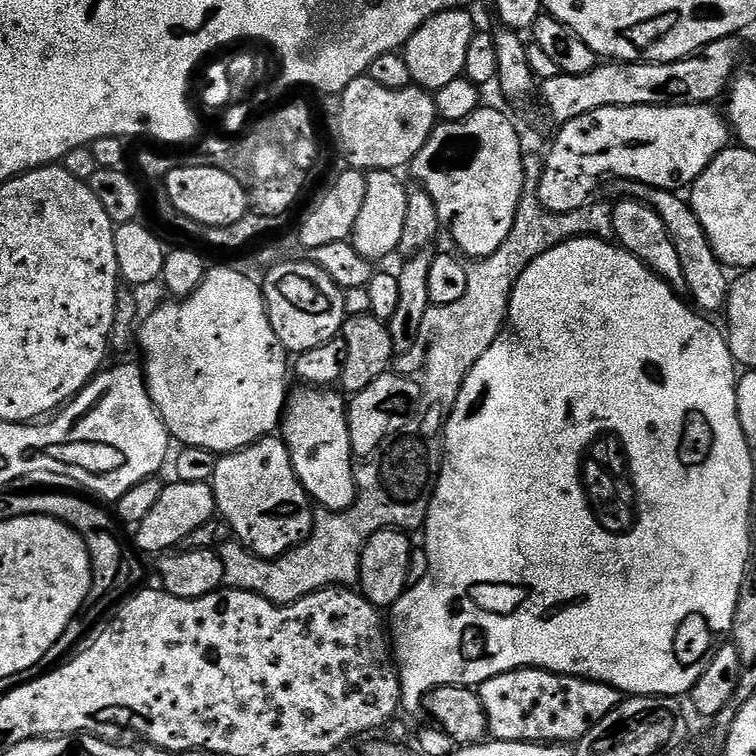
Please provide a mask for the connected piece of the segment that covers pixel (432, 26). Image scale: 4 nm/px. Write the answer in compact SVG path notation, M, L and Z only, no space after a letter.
M468 10L439 12L434 14L434 18L427 20L408 39L408 43L402 49L402 55L415 87L423 88L434 94L438 90L442 90L442 86L454 82L454 78L464 75L470 38L474 38L474 34L478 30L478 24L472 21L472 14Z

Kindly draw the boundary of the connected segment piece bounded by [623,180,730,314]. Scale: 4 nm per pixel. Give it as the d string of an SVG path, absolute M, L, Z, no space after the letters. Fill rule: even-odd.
M637 180L627 181L623 185L623 195L630 200L642 200L649 204L656 213L666 222L666 230L674 242L674 250L678 250L678 258L682 262L682 274L686 278L688 287L687 295L692 296L691 303L701 313L713 314L723 313L728 307L728 290L730 287L730 276L725 265L721 264L712 248L710 238L706 230L702 230L702 222L698 222L698 214L694 214L691 203L683 200L680 192L671 192L661 188L651 188L645 184L639 184Z

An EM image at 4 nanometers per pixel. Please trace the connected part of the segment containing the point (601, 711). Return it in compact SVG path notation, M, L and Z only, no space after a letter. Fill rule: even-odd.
M515 668L512 672L503 672L487 680L485 684L479 685L478 691L482 706L486 710L491 739L505 740L506 742L542 742L543 744L572 744L573 742L579 742L595 724L602 722L602 718L606 718L606 714L610 714L622 702L621 692L617 688L611 688L608 684L600 684L597 680L582 680L578 676L562 676L558 672L547 672L545 668Z

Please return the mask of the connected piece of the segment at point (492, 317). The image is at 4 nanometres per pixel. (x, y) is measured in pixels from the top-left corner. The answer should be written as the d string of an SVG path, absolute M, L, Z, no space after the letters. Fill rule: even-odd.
M525 159L525 194L521 198L520 205L516 211L514 226L510 230L506 242L502 242L502 246L498 246L498 250L494 254L468 264L466 294L462 294L462 298L458 298L458 302L450 302L450 306L431 306L426 310L423 325L426 331L423 333L422 340L424 344L425 342L428 343L428 357L424 360L425 380L422 380L422 400L424 403L422 413L424 412L424 417L420 420L420 432L424 436L439 437L441 435L442 425L445 423L452 407L456 405L456 399L460 393L461 386L464 384L464 379L470 374L470 370L474 370L478 358L482 358L482 354L486 354L486 350L490 350L490 346L496 341L501 328L504 327L504 320L508 317L508 303L512 297L512 291L518 282L518 278L526 270L526 266L530 266L530 262L534 262L534 258L546 254L546 250L550 250L559 244L564 244L567 240L574 240L577 236L594 236L607 241L613 239L613 205L611 203L596 204L597 202L592 202L583 208L573 208L567 212L546 210L542 206L539 195L536 193L540 187L541 171L542 164L539 159Z

